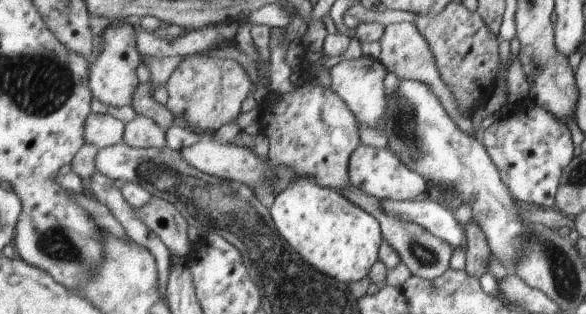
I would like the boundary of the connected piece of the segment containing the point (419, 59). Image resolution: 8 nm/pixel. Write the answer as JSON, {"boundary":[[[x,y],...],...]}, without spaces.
{"boundary":[[[403,21],[401,23],[389,23],[382,27],[383,32],[378,40],[380,52],[377,59],[385,66],[386,72],[393,72],[399,81],[401,79],[411,79],[428,84],[433,94],[439,99],[445,112],[451,117],[451,120],[460,125],[462,131],[465,131],[472,137],[475,136],[471,129],[470,118],[459,112],[453,95],[446,89],[444,82],[441,80],[427,41],[422,37],[422,34],[417,28],[415,28],[415,25]]]}

